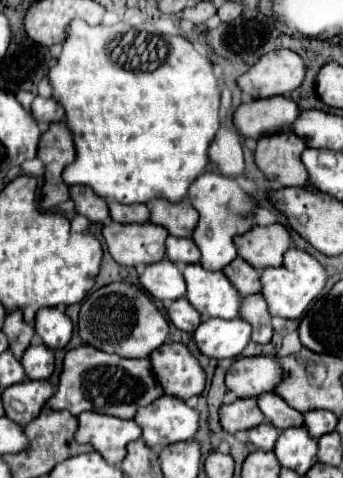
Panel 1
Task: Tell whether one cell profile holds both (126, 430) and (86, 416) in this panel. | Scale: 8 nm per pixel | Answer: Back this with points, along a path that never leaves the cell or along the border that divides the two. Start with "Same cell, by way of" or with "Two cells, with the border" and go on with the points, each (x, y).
Same cell, by way of (124, 432), (100, 432)

